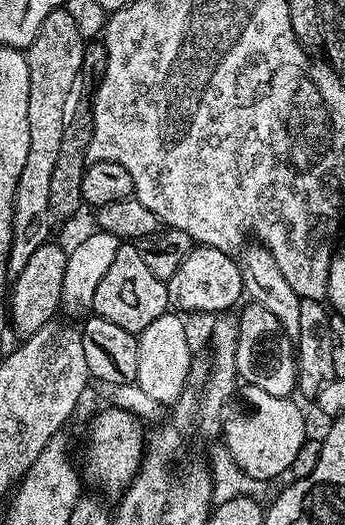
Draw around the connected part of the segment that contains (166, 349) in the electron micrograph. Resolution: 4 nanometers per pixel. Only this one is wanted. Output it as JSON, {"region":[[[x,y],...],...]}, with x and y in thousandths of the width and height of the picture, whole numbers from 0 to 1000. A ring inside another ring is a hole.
{"region":[[[481,596],[449,604],[449,611],[438,611],[438,619],[426,619],[426,627],[414,627],[397,638],[397,663],[403,710],[391,731],[394,743],[409,743],[443,768],[510,770],[548,733],[565,684],[565,670],[542,665],[528,602],[513,596]]]}

